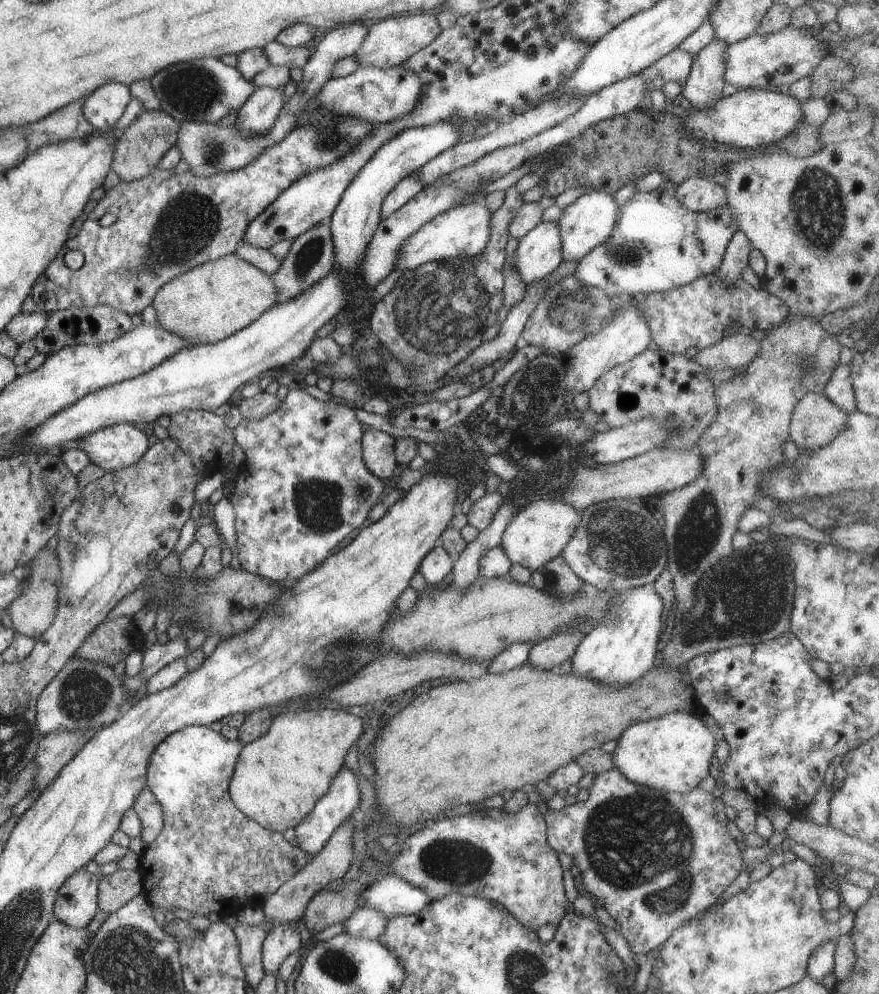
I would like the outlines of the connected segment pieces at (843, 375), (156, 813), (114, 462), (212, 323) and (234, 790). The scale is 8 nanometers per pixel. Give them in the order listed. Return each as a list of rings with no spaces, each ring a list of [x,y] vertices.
[[[837,364],[822,392],[839,410],[849,415],[856,410],[850,371],[848,364]]]
[[[145,786],[135,796],[133,810],[141,821],[141,832],[139,836],[142,842],[149,844],[161,832],[163,824],[162,808],[151,791]]]
[[[117,423],[77,440],[79,450],[87,454],[89,462],[104,472],[119,470],[135,464],[147,450],[144,431],[131,423]]]
[[[233,253],[199,264],[163,284],[153,300],[157,316],[155,324],[164,328],[165,332],[171,332],[173,336],[185,338],[190,345],[213,344],[257,320],[261,313],[273,306],[275,296],[277,292],[268,274],[259,272]]]
[[[319,708],[297,712],[283,712],[276,717],[273,717],[267,732],[263,736],[242,745],[241,750],[238,752],[228,786],[231,800],[234,802],[237,810],[241,812],[242,815],[254,820],[259,826],[262,826],[271,832],[281,833],[285,828],[295,828],[295,826],[301,822],[301,819],[311,810],[311,808],[313,808],[315,801],[327,792],[329,782],[331,782],[333,776],[341,770],[341,766],[344,766],[343,758],[345,757],[347,750],[349,750],[353,743],[358,740],[360,734],[363,732],[363,728],[361,727],[363,724],[361,721],[362,720],[359,717],[348,714],[343,708],[341,710]]]

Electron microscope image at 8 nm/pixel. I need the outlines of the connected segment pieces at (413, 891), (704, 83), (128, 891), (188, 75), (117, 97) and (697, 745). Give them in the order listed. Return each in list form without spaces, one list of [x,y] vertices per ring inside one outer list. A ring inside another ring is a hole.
[[[387,875],[373,880],[363,892],[361,892],[361,908],[373,908],[377,912],[383,912],[385,916],[407,916],[413,912],[419,912],[429,904],[429,896],[421,888],[413,888],[413,884]]]
[[[712,40],[697,51],[690,64],[685,86],[680,89],[679,98],[685,98],[693,108],[713,108],[721,98],[723,88],[723,60],[727,44]]]
[[[117,869],[103,875],[98,882],[97,904],[99,910],[109,914],[142,893],[142,878],[138,871]]]
[[[213,57],[197,58],[191,62],[167,66],[148,79],[153,94],[159,102],[159,109],[179,124],[182,122],[218,123],[231,110],[238,111],[256,89],[251,81],[245,80],[244,76],[239,74],[237,68],[225,65],[221,60]]]
[[[102,84],[83,99],[83,116],[95,130],[106,130],[122,115],[130,97],[128,86]]]
[[[669,712],[655,720],[631,724],[615,740],[616,746],[611,752],[613,767],[639,786],[675,794],[688,793],[707,776],[717,742],[698,716],[698,712]]]

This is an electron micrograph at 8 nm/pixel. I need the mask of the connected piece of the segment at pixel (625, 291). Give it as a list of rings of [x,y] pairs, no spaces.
[[[663,181],[653,190],[632,193],[617,208],[613,232],[578,260],[573,278],[577,278],[583,286],[597,288],[607,296],[618,298],[631,294],[643,297],[649,293],[659,294],[686,285],[699,276],[714,274],[721,264],[729,238],[738,230],[734,210],[730,206],[699,212],[687,210],[675,200],[675,189],[676,185],[672,182]]]

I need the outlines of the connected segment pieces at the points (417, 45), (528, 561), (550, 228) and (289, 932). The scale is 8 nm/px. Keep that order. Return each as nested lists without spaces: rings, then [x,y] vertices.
[[[430,13],[391,15],[391,18],[372,22],[368,27],[365,38],[361,40],[361,46],[353,52],[353,58],[357,60],[359,66],[373,66],[381,70],[399,65],[405,58],[429,44],[429,41],[442,30],[435,20],[435,15]]]
[[[536,500],[530,502],[515,513],[513,520],[505,527],[501,536],[501,548],[511,564],[535,570],[548,560],[561,554],[562,548],[573,536],[580,513],[575,508],[557,500]]]
[[[557,221],[540,222],[518,241],[514,270],[525,286],[546,278],[562,260]]]
[[[283,923],[268,930],[261,946],[261,964],[265,974],[276,974],[286,956],[300,949],[299,931],[293,924]]]

